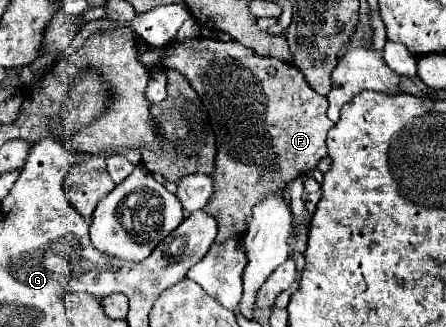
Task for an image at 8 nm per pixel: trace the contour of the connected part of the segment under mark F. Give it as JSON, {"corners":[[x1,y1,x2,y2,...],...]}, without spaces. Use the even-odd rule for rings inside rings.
{"corners":[[193,37,193,41,181,41,177,45,163,47,161,57,149,69,179,71,197,91,209,111,211,127,217,137,217,169,211,175,215,179,215,193,209,199,205,213,217,219,217,245,225,243,231,237,243,239,249,229,253,205,257,205,257,201,263,201,267,195,285,191,293,179,297,179,305,169,315,169,319,159,327,155,325,139,327,131,333,127,327,117,327,97,317,95,317,91,311,89,309,83,305,83,305,75,289,63,273,57,261,57,253,49,239,45,237,41,223,43,215,39]]}

